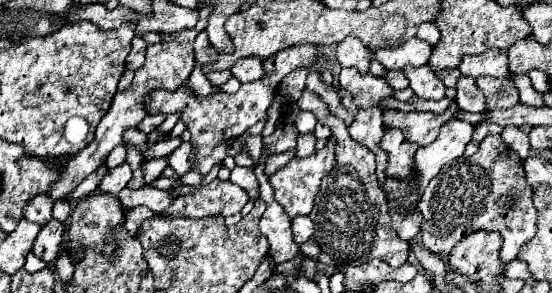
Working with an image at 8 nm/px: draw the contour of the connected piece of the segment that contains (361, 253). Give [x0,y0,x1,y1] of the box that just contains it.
[298,90,410,268]

